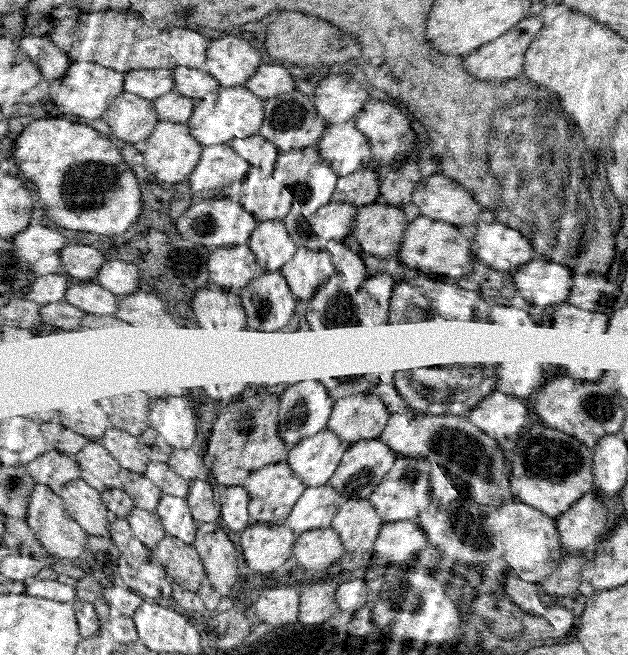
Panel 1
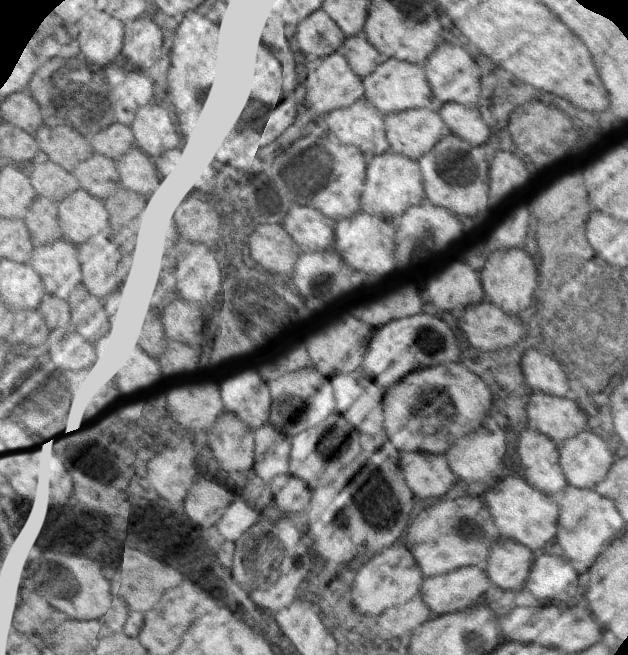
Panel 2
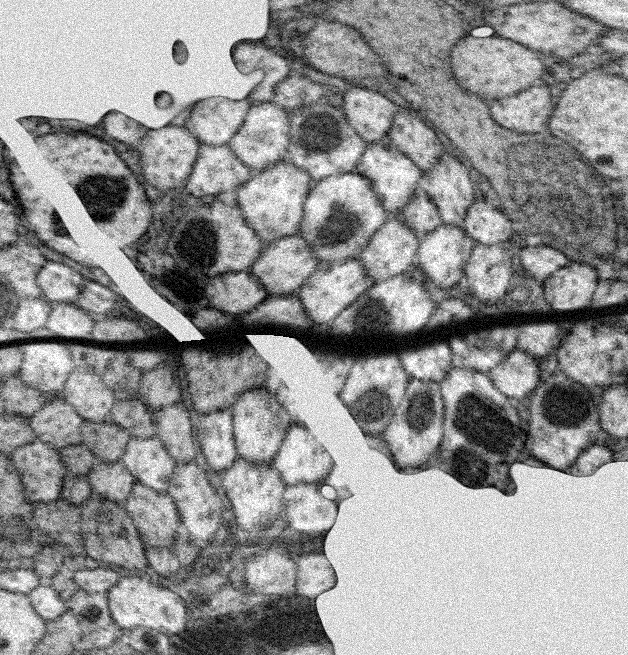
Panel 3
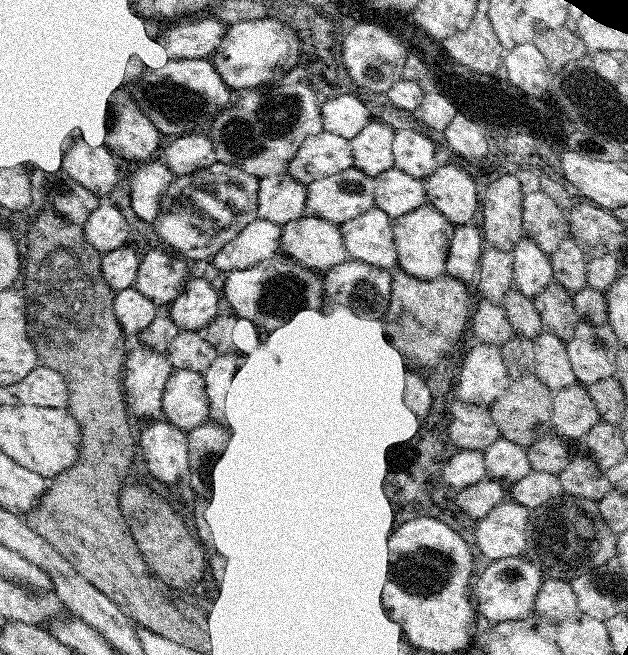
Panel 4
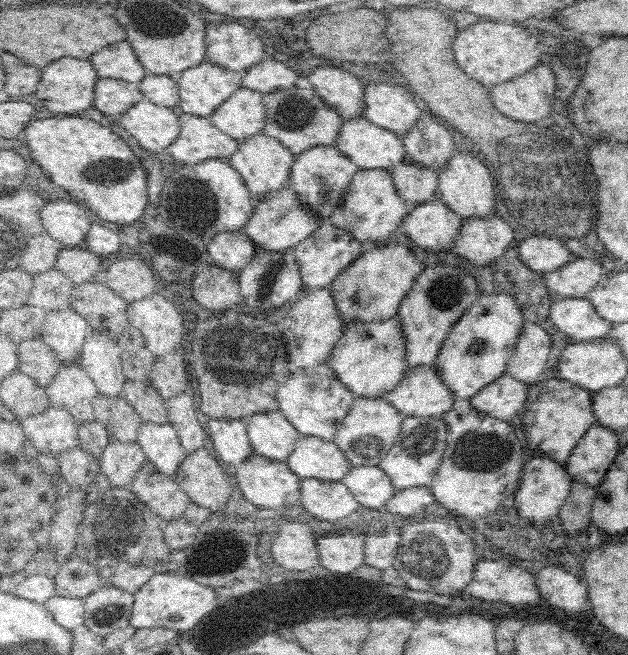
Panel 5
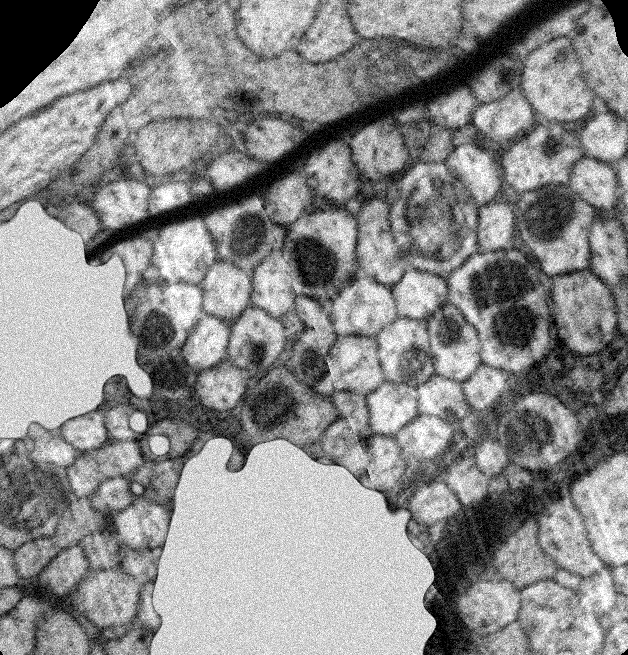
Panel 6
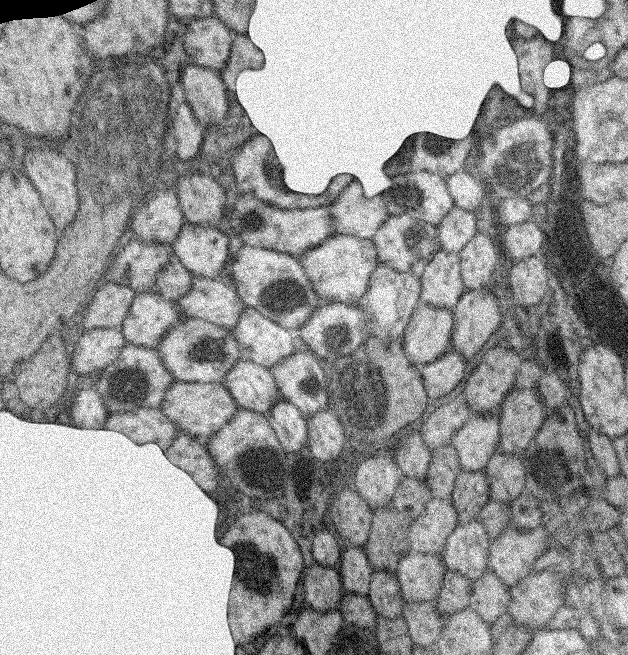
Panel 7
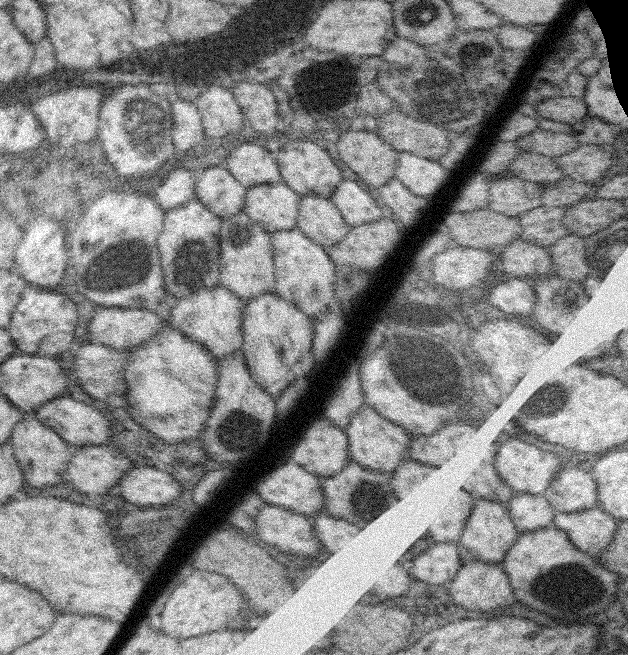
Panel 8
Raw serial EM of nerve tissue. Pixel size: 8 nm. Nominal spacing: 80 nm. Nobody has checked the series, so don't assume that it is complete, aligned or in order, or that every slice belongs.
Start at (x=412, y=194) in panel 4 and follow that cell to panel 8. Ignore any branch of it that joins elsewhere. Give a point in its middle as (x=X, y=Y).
(x=274, y=207)

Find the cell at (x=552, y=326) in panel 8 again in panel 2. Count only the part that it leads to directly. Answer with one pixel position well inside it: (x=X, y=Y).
(x=152, y=126)

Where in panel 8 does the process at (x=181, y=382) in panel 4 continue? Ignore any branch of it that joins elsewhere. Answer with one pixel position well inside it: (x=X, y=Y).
(x=290, y=487)

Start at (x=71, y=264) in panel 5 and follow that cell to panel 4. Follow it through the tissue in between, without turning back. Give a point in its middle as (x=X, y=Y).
(x=507, y=463)

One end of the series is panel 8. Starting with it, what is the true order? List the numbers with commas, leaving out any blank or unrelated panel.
8, 5, 2, 7, 3, 6, 1, 4

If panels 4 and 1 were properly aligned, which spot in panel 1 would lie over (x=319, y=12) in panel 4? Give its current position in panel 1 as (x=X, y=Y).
(x=507, y=644)

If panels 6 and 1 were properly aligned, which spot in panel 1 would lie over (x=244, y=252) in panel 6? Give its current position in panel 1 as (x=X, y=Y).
(x=303, y=226)

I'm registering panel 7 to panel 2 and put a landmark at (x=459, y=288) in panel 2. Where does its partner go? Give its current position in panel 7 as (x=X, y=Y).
(x=192, y=245)

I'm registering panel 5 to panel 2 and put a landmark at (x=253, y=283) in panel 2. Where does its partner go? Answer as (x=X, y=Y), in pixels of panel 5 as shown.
(x=213, y=334)

